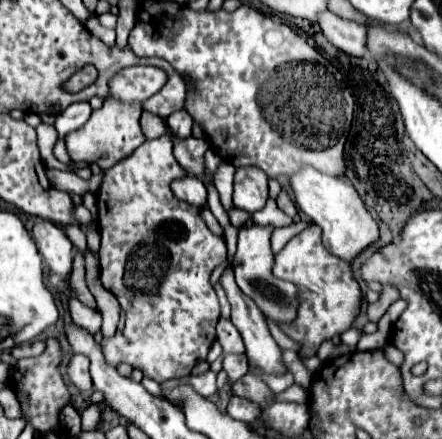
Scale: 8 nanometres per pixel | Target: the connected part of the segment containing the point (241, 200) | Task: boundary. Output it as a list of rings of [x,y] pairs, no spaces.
[[[240,167],[234,175],[234,205],[254,213],[268,199],[268,175],[260,167]]]

